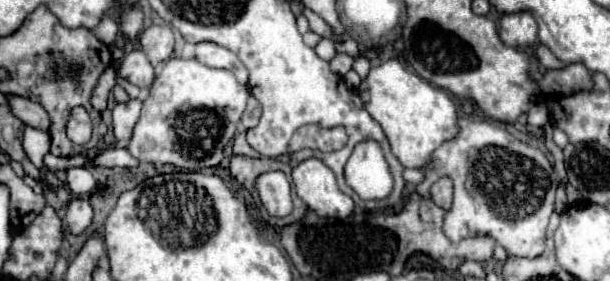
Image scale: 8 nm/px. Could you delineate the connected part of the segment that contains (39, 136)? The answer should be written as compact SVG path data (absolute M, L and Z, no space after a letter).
M25 128L23 134L23 148L29 154L35 152L49 152L49 134L43 130L35 130L35 128Z

